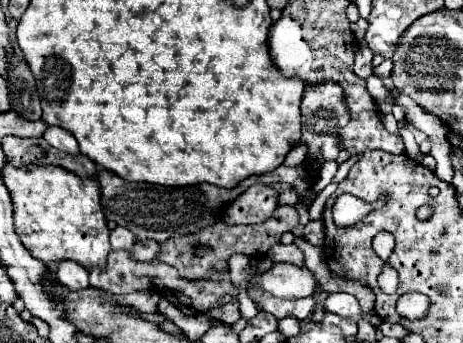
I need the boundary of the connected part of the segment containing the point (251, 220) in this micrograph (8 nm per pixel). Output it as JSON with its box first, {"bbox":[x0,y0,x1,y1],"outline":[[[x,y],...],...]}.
{"bbox":[224,183,278,225],"outline":[[[256,183],[238,195],[236,203],[224,211],[226,225],[256,225],[266,221],[278,207],[278,193],[262,183]]]}

